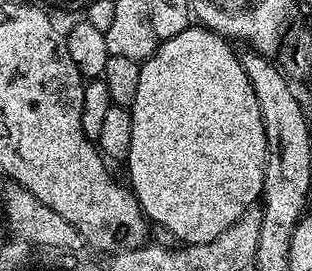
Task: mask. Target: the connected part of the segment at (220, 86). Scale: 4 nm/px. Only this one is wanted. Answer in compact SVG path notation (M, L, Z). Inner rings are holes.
M191 25L184 33L176 33L176 37L159 42L157 51L142 63L140 69L140 85L136 85L136 101L129 107L132 117L132 149L124 160L130 166L128 186L134 192L142 207L142 214L151 224L159 223L166 231L171 231L183 244L207 243L218 236L220 231L228 229L248 210L259 202L262 194L262 182L266 172L266 130L260 113L260 105L256 93L252 93L252 85L248 81L248 73L242 70L242 60L238 53L230 48L231 44L217 31L201 25Z

